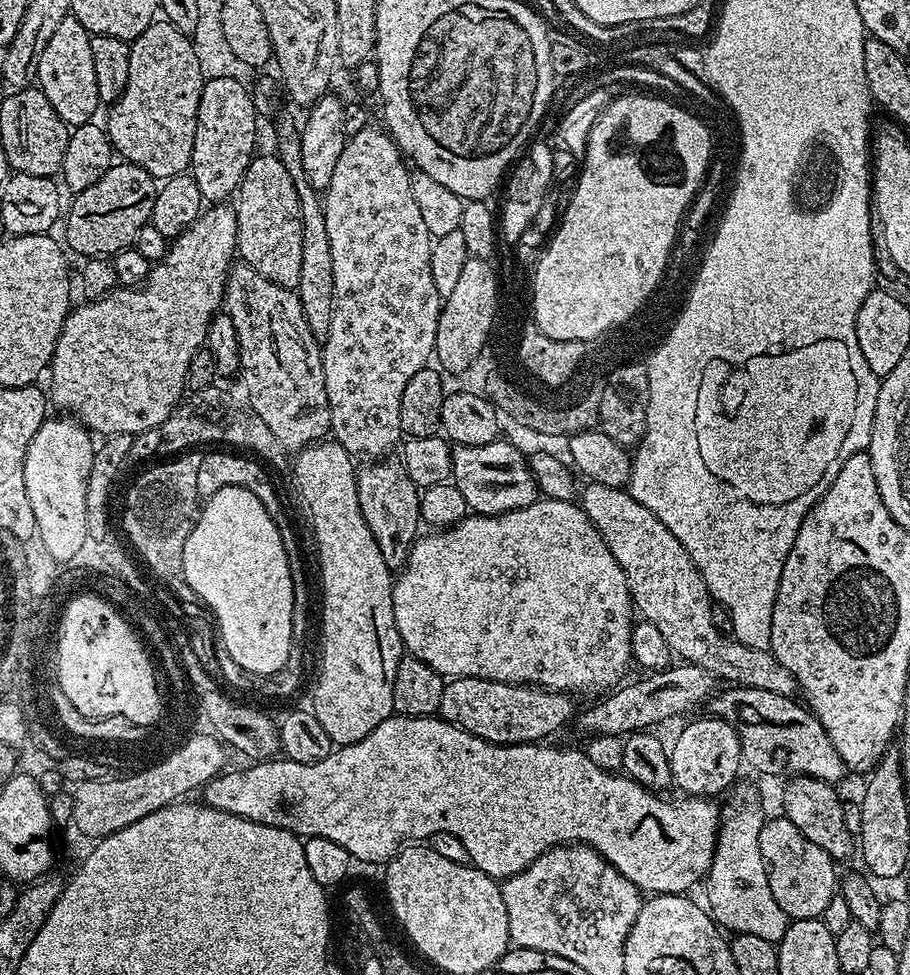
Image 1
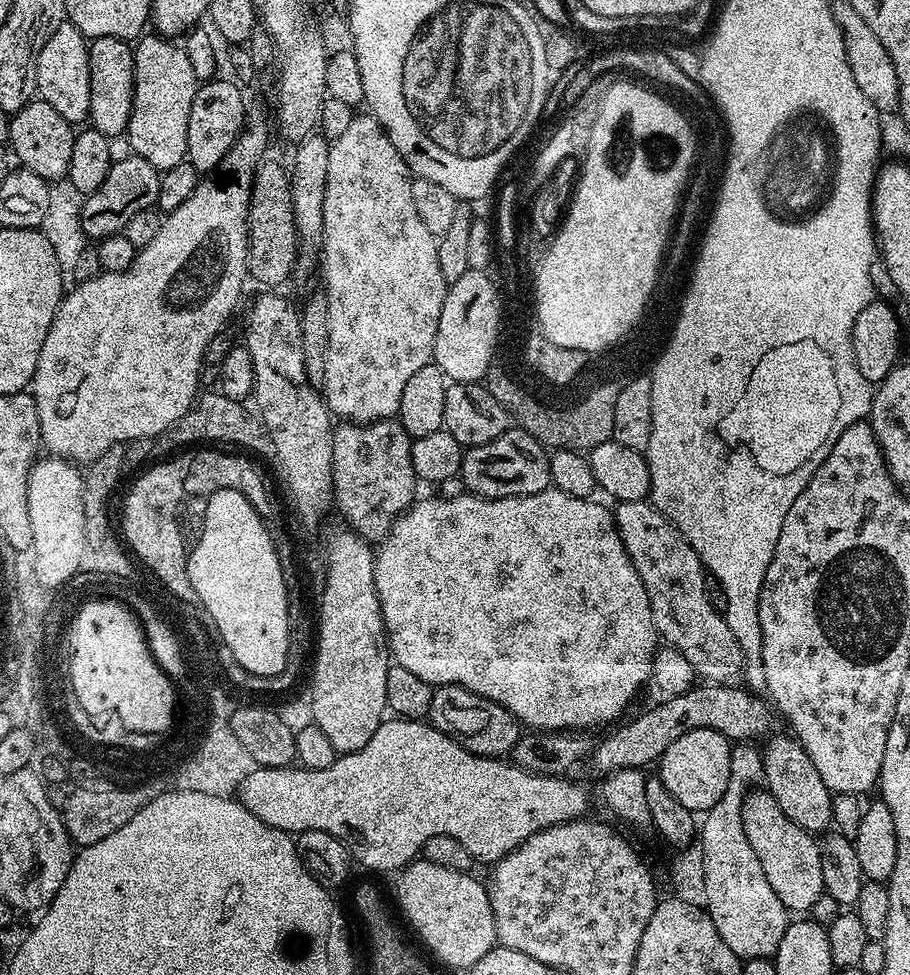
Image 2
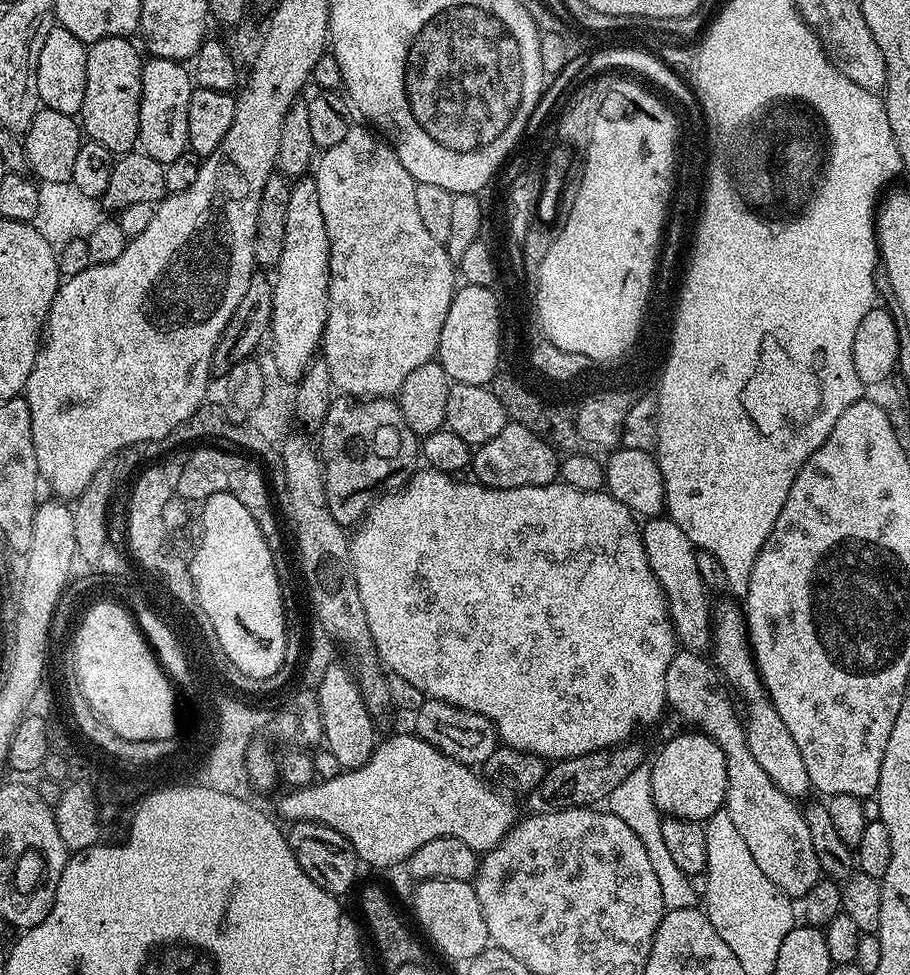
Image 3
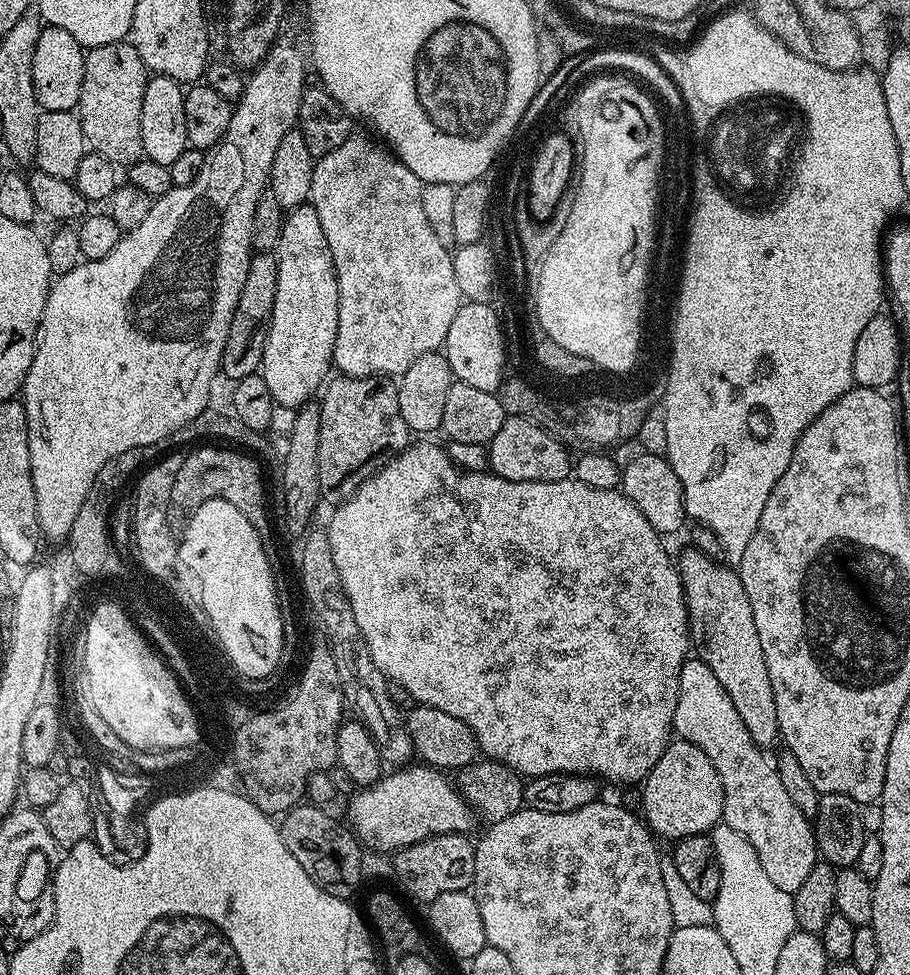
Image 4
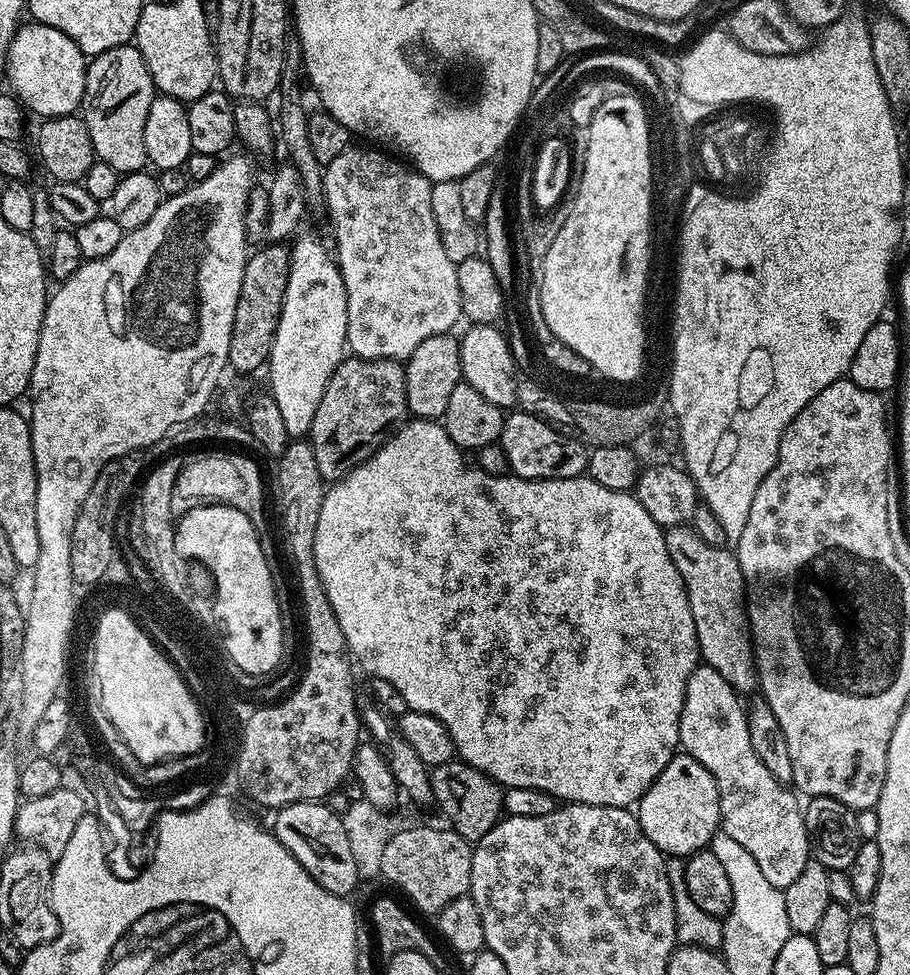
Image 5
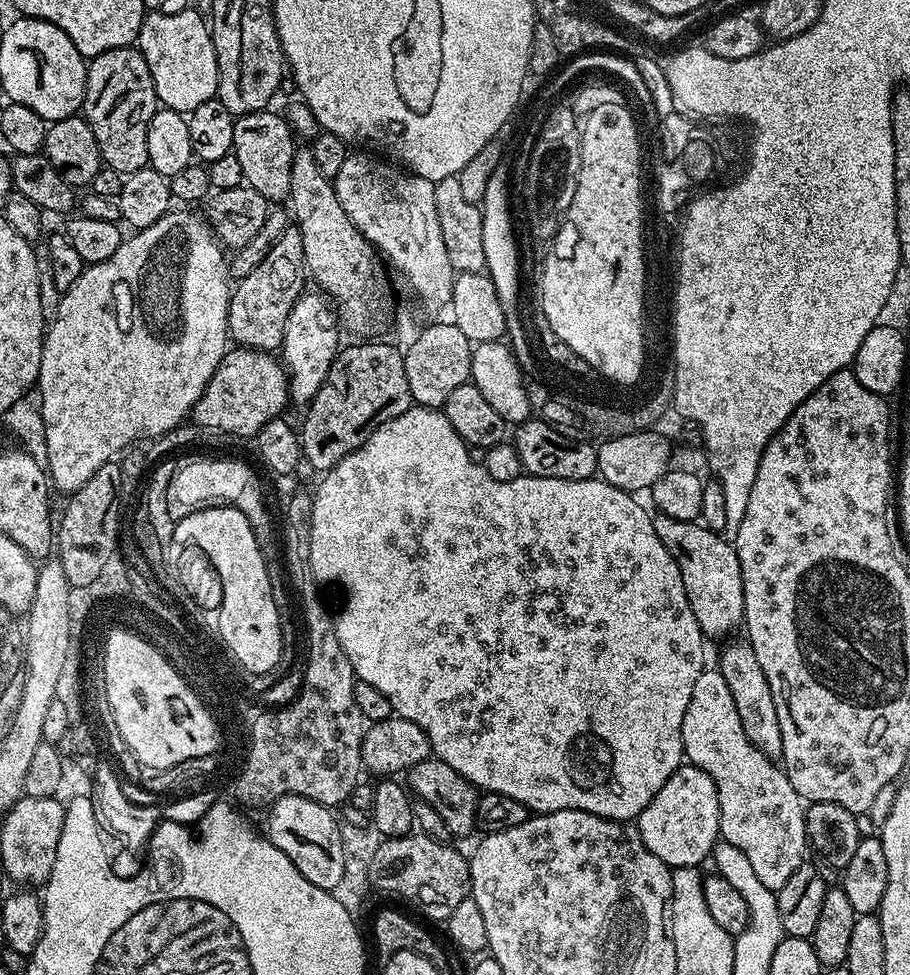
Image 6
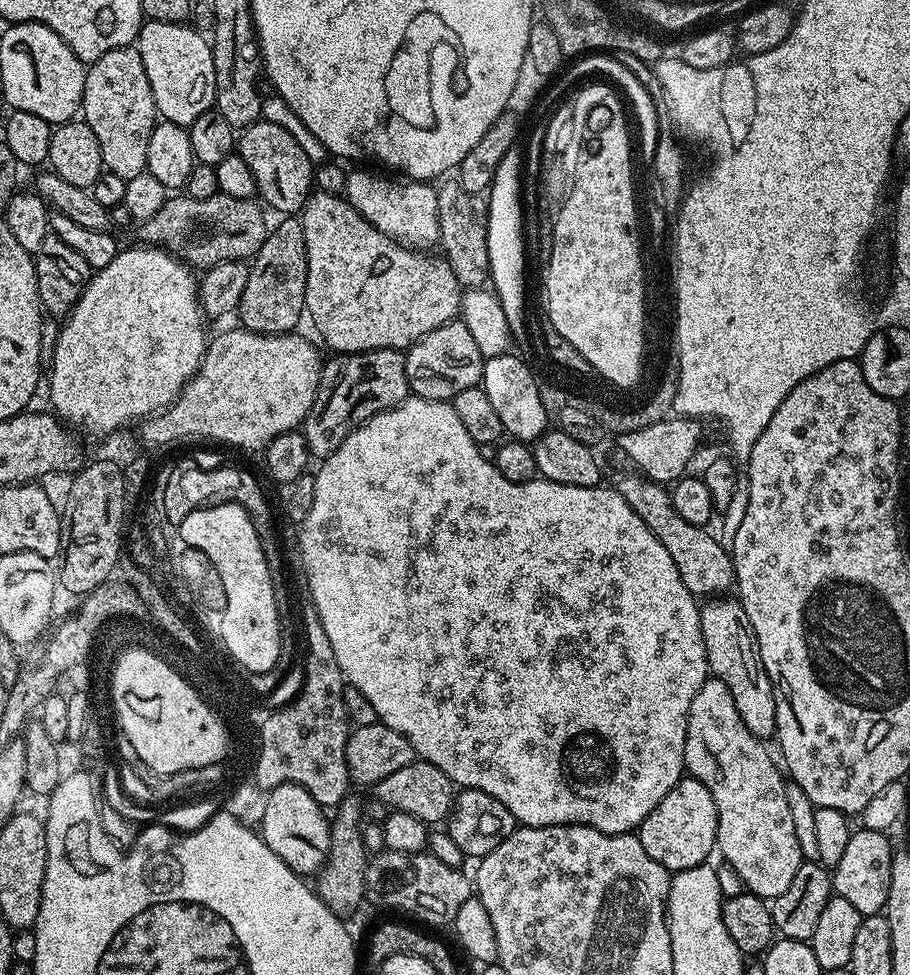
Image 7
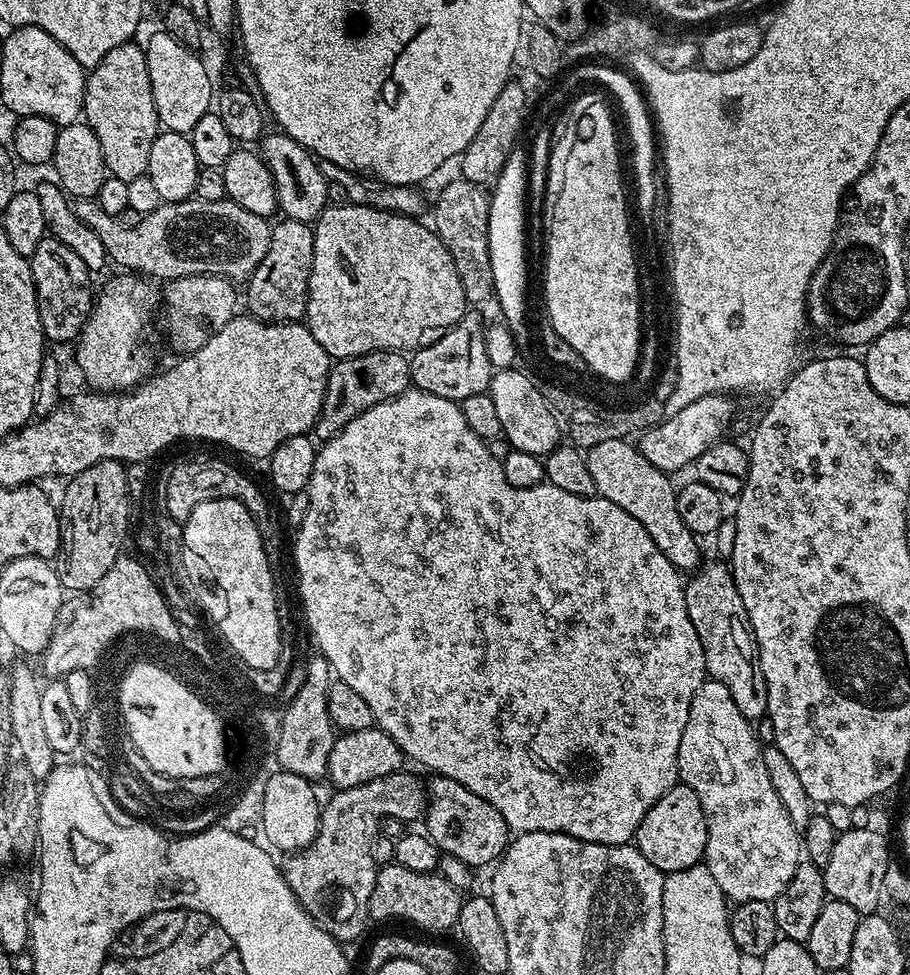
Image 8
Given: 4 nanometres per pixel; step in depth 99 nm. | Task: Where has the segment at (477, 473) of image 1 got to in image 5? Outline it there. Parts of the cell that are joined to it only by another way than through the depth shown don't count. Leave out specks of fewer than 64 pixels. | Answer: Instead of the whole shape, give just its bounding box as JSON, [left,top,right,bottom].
[498,411,589,480]

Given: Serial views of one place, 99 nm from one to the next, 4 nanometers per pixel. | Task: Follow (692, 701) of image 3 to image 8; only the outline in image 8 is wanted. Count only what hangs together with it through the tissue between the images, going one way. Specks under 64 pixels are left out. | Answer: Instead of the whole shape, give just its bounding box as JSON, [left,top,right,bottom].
[678,678,802,902]

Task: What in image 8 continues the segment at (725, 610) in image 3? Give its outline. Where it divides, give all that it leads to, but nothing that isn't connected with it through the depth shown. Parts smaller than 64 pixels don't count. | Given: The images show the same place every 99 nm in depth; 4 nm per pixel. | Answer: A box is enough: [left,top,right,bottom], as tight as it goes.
[586,438,702,574]

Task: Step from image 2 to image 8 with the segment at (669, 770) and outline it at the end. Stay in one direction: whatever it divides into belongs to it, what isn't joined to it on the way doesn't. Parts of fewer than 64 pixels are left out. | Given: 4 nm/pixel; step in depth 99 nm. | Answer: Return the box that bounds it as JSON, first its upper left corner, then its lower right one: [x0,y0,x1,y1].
[634,782,708,868]

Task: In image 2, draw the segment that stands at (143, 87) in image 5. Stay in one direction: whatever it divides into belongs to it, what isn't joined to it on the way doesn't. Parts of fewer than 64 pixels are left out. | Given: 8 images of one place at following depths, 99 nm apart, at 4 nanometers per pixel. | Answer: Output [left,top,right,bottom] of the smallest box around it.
[88,36,136,138]

